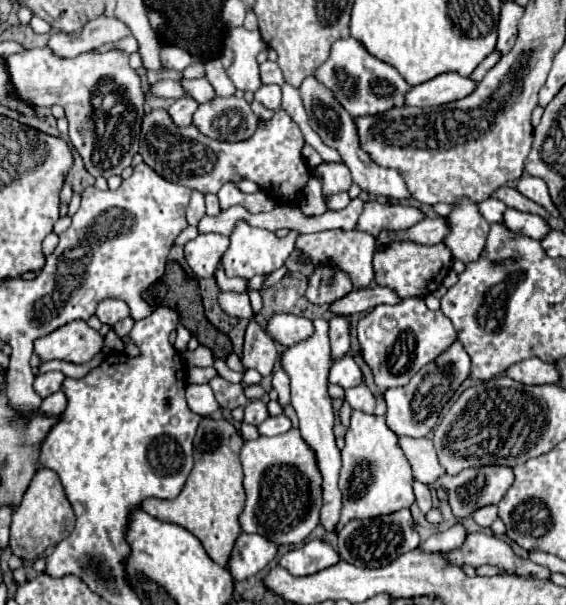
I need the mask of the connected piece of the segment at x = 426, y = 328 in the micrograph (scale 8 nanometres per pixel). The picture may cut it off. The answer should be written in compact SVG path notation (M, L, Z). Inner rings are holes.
M407 298L397 306L373 308L359 320L357 338L363 358L375 376L375 384L385 392L389 388L405 386L425 364L433 362L457 340L457 332L441 310L431 312L423 298Z

